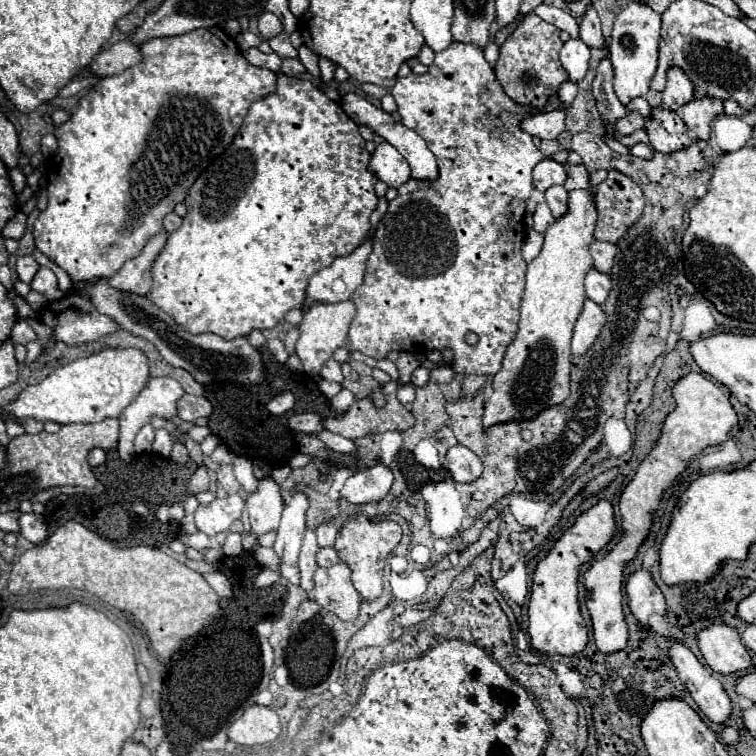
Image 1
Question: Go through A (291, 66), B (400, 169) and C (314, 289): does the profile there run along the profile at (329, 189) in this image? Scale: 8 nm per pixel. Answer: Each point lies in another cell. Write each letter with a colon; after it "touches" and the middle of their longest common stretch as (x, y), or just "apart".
A: touches (289, 74)
B: touches (369, 170)
C: touches (328, 266)

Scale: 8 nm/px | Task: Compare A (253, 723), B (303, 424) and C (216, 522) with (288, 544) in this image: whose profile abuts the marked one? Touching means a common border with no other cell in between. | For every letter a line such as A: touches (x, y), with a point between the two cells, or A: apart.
A: apart
B: apart
C: apart

